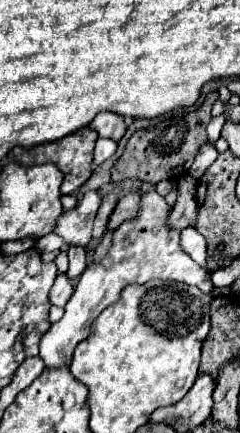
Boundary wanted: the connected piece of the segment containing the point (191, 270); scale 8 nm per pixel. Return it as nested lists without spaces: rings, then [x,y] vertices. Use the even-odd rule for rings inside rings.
[[[150,190],[142,196],[142,210],[138,218],[114,230],[110,252],[100,262],[94,262],[92,266],[84,270],[84,274],[80,276],[76,284],[72,298],[68,300],[64,308],[64,316],[58,322],[54,322],[40,340],[40,358],[44,360],[46,368],[60,368],[60,366],[70,364],[74,348],[78,346],[80,340],[88,338],[90,326],[96,320],[96,316],[108,304],[118,300],[122,288],[128,284],[144,284],[152,278],[162,278],[162,280],[176,280],[176,282],[196,286],[204,294],[210,294],[214,290],[210,272],[200,268],[180,248],[180,232],[170,232],[166,228],[168,212],[170,208],[166,206],[164,198],[156,190]]]

